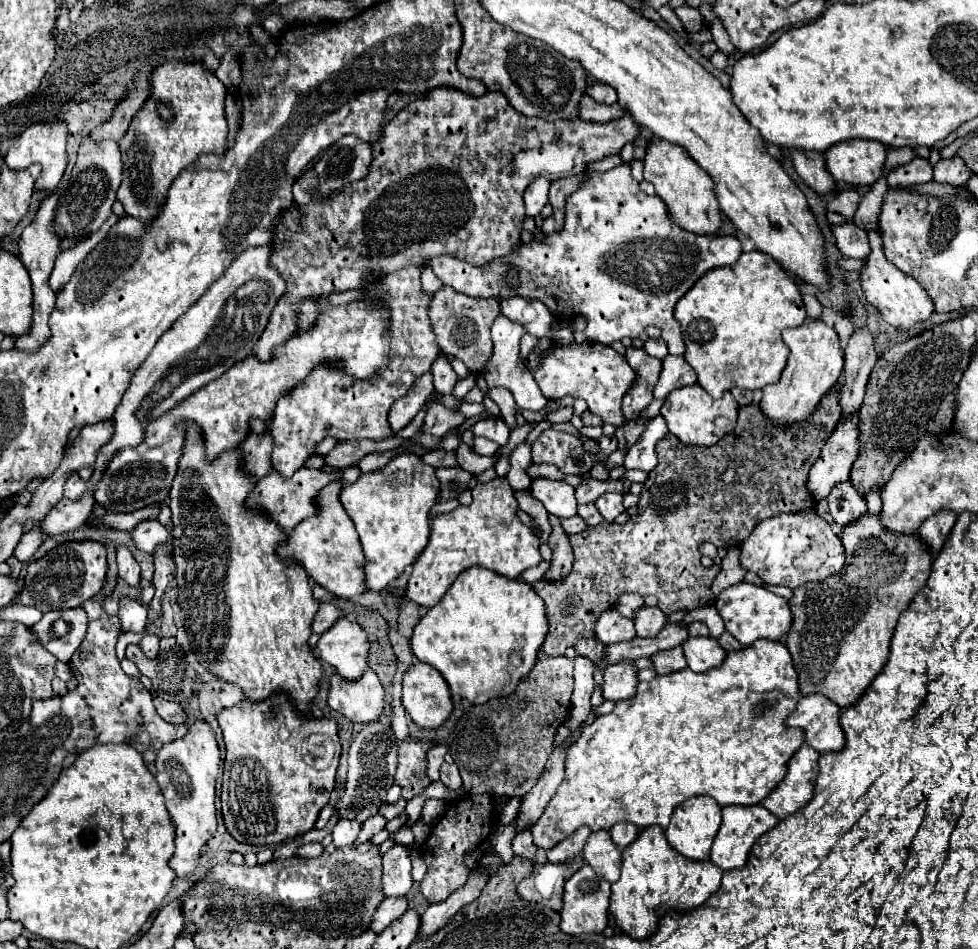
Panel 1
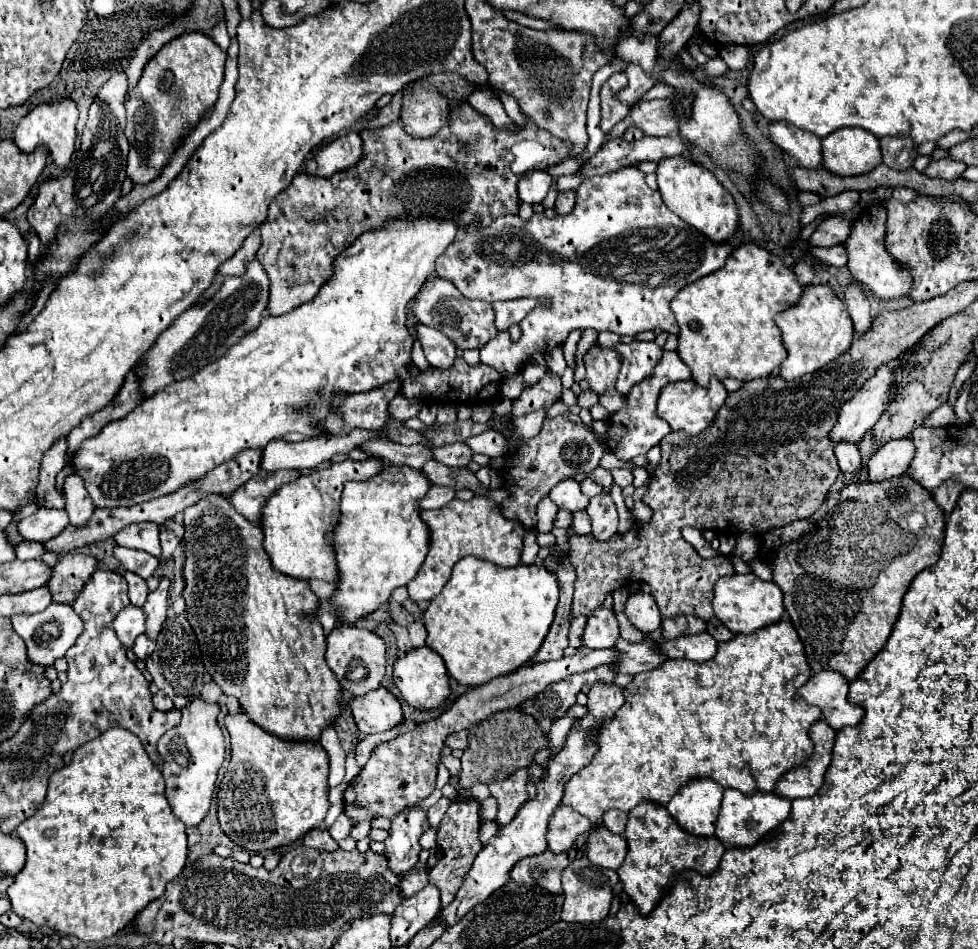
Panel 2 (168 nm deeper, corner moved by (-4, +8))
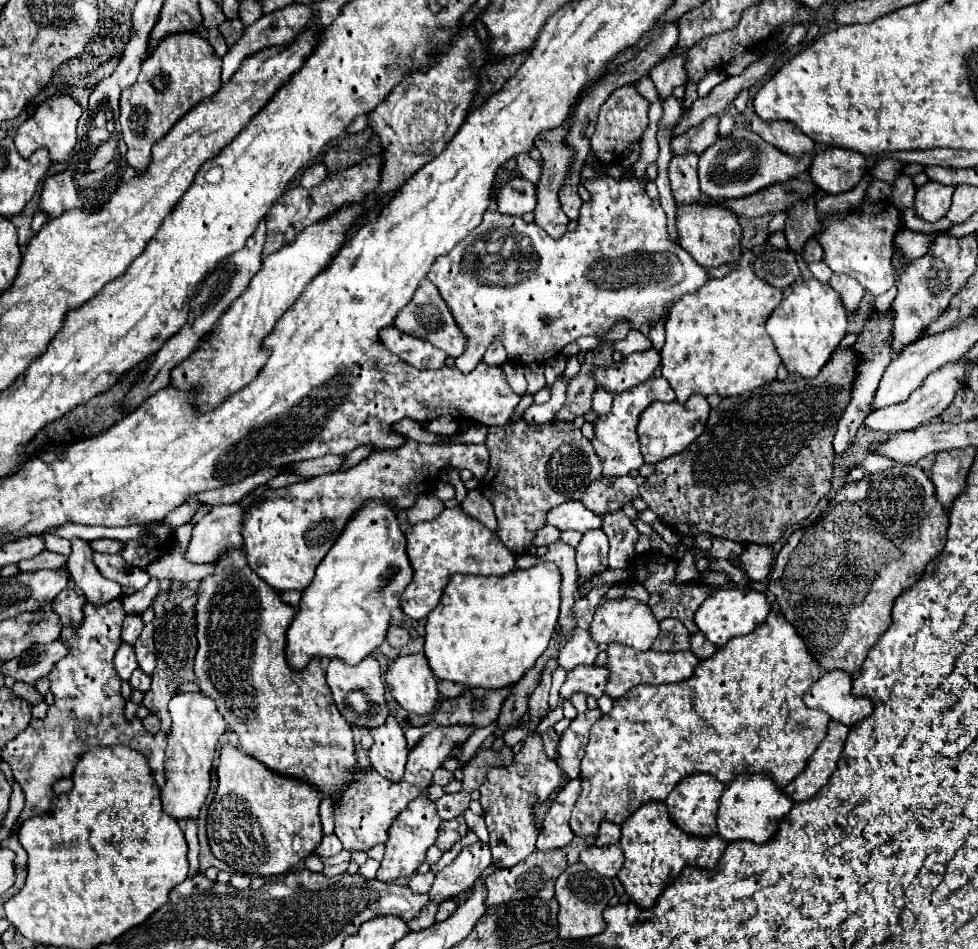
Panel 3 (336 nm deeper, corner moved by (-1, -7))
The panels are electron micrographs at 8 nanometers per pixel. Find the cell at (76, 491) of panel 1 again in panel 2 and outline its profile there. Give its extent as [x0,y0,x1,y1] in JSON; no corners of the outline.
[64,476,94,526]

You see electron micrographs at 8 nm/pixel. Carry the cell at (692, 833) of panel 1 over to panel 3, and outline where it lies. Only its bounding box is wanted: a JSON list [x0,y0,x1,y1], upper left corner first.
[665,775,723,835]

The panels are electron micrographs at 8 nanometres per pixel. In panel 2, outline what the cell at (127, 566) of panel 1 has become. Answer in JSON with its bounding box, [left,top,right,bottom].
[124,572,148,606]

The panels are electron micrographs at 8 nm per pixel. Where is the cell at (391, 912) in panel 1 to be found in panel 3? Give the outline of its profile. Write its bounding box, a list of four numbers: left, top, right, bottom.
[409,871,433,893]

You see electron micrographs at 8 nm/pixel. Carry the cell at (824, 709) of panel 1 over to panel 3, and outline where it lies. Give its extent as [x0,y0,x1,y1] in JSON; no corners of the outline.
[803,671,873,727]

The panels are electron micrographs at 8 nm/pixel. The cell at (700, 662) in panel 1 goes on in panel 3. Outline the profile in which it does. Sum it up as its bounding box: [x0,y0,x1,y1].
[605,643,699,699]

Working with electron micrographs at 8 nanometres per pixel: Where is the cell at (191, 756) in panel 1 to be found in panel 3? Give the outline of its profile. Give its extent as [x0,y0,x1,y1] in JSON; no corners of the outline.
[161,693,227,819]

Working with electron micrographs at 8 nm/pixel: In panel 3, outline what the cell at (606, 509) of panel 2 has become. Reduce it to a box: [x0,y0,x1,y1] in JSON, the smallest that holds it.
[577,531,609,597]

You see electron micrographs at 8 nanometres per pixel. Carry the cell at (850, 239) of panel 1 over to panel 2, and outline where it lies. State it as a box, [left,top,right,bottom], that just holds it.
[810,216,854,246]

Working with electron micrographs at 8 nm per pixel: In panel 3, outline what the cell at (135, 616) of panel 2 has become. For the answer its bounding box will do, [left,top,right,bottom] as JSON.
[115,643,137,681]

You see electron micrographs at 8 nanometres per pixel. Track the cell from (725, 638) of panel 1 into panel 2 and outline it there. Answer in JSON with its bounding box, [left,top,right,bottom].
[706,618,734,642]

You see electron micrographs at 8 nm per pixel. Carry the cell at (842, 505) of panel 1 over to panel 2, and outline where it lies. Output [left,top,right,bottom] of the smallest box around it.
[834,444,866,484]

